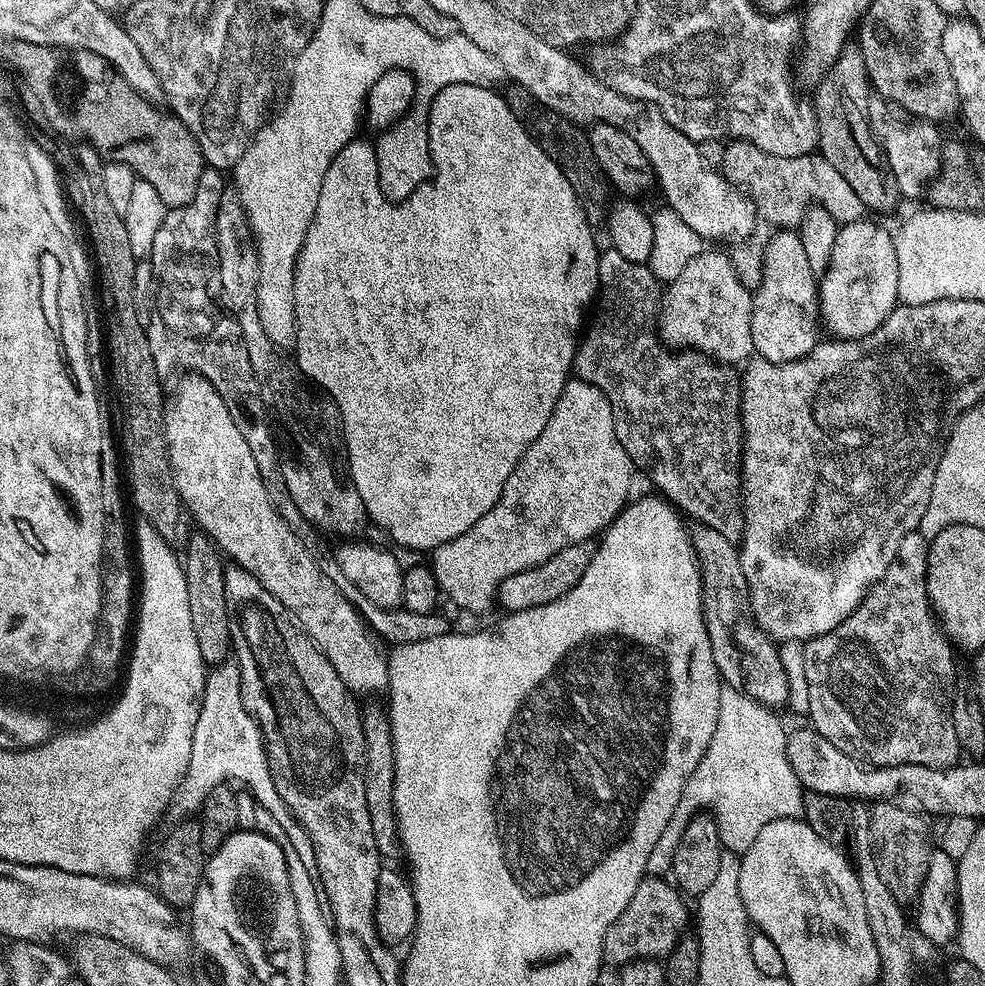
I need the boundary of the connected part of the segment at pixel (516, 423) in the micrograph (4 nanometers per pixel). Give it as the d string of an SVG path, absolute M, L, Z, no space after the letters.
M460 82L454 88L443 88L440 91L438 107L434 112L434 140L439 148L438 155L434 160L434 175L421 191L409 199L393 202L387 200L384 196L382 181L376 173L376 149L371 143L363 144L360 138L356 138L353 139L352 143L346 145L334 158L334 162L330 162L330 170L326 170L326 178L322 178L322 190L318 194L318 206L314 210L310 230L306 230L306 238L302 242L302 250L298 254L296 269L294 270L294 310L291 315L296 319L296 329L294 329L296 337L295 363L298 365L299 371L303 372L313 385L321 384L329 392L325 393L336 406L338 420L341 420L339 423L345 429L348 427L352 431L350 434L347 433L346 436L347 443L351 448L351 451L348 452L348 469L352 472L352 481L364 503L367 519L371 523L373 520L393 540L393 545L410 548L419 554L431 553L438 546L466 534L466 530L470 530L470 526L474 526L474 522L478 522L478 518L482 518L496 505L502 494L502 486L506 486L506 478L510 478L514 466L522 458L522 454L526 454L526 450L534 442L537 432L541 432L546 427L546 422L550 422L550 414L554 410L554 406L558 402L558 398L562 394L562 390L574 368L576 345L582 332L582 325L586 320L586 313L595 301L600 287L598 282L598 262L600 258L598 247L596 248L596 240L592 237L593 229L584 217L584 211L574 194L574 190L570 190L570 182L566 182L566 174L562 174L562 170L557 164L537 146L534 138L530 138L530 134L521 126L518 118L514 118L514 114L508 103L504 101L503 95L491 87L488 88L483 88L483 83L480 82L477 82L474 86L466 86Z

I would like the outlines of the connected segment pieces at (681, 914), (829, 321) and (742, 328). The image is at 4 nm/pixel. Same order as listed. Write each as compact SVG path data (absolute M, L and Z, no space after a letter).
M645 878L634 890L634 898L626 902L626 910L614 918L604 939L604 960L623 966L631 960L654 960L667 957L685 935L684 927L690 924L690 908L684 905L685 897L675 883L664 878Z
M868 218L845 224L836 233L834 254L830 254L830 266L819 279L820 314L822 324L833 337L841 340L860 340L866 334L874 334L886 322L886 318L898 307L898 258L893 233L880 224L871 224Z
M703 250L663 289L658 317L660 339L673 350L700 352L719 364L743 365L754 352L750 334L752 297L725 253Z

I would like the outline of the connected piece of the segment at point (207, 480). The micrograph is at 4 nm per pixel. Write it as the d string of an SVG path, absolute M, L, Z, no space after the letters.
M191 374L181 381L164 414L164 437L168 443L168 457L181 505L187 515L189 512L200 523L197 524L199 531L210 537L235 567L245 568L254 574L254 578L258 578L258 582L262 582L262 586L266 586L266 590L270 590L270 594L282 602L288 615L312 639L330 666L338 670L338 678L342 678L349 693L383 693L388 687L387 655L383 651L380 653L381 645L370 635L363 616L353 604L346 602L338 586L334 586L334 582L330 582L330 578L318 570L318 562L314 562L310 550L302 546L292 527L280 517L275 502L262 482L262 474L258 474L258 462L254 462L254 454L250 454L250 446L246 446L246 438L242 438L242 430L234 426L234 418L230 418L230 410L222 394L214 390L207 378Z

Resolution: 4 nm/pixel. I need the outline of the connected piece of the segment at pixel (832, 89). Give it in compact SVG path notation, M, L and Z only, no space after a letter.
M845 47L844 53L834 62L834 66L824 75L824 79L819 81L814 99L816 110L816 120L820 124L820 142L819 147L822 149L823 156L836 156L836 148L844 148L844 156L852 152L852 160L840 160L839 173L846 178L847 182L854 188L854 193L858 194L863 203L866 203L868 196L884 196L884 188L892 188L892 179L894 174L888 164L880 164L880 156L876 152L880 148L872 148L872 156L868 156L868 148L860 152L860 148L848 148L848 144L836 144L836 116L832 112L840 112L840 108L832 108L832 104L842 102L862 102L867 105L870 95L870 81L866 62L862 58L859 47Z

